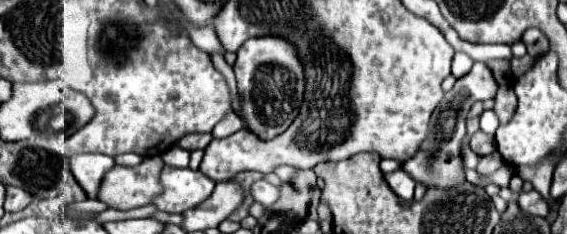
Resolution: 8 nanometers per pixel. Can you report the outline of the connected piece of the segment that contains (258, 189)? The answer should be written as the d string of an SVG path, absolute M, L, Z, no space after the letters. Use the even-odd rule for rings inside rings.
M257 181L253 187L251 187L251 195L255 201L259 201L263 207L269 207L273 205L277 199L279 199L279 187L273 187L269 185L267 181Z

